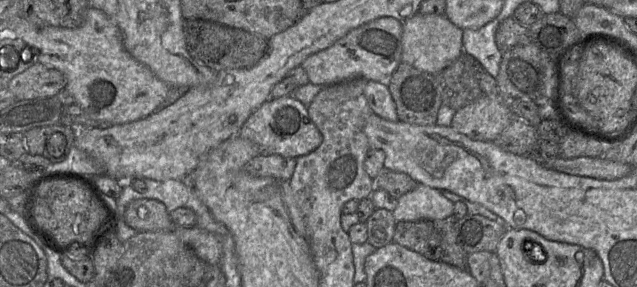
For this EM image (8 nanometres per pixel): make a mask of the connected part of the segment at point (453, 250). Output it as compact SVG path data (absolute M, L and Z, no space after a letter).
M457 218L397 222L393 242L426 258L467 269L468 254L456 239Z

